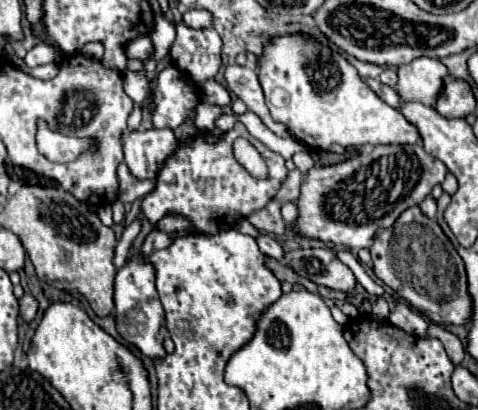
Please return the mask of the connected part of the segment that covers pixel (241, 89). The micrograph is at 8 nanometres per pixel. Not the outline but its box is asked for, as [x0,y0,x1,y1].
[225,65,289,137]

